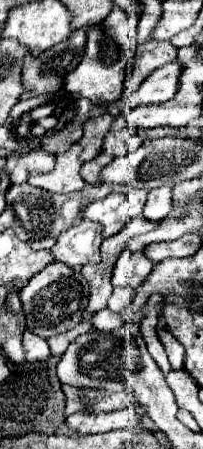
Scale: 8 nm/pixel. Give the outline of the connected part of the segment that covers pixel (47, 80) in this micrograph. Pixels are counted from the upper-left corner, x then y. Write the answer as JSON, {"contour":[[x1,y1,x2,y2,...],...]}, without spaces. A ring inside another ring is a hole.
{"contour":[[78,29,72,33,70,39,46,49,46,53,32,57,26,53,22,65,22,85,24,93,20,99,30,99,36,95,56,93,64,87,64,79,70,69,78,67,84,45,86,45,86,29]]}

